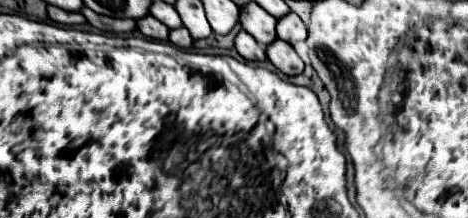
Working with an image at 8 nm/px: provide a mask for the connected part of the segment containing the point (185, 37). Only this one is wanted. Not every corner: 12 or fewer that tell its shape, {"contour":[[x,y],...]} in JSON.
{"contour":[[185,27],[173,29],[169,41],[177,47],[193,45],[193,37]]}

